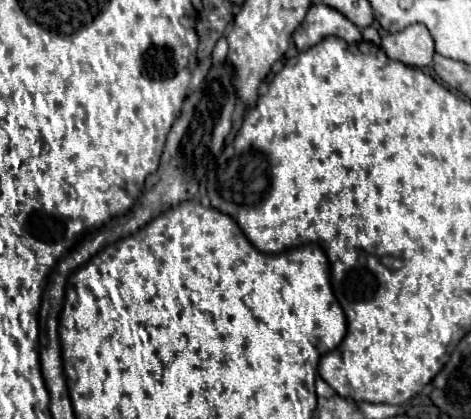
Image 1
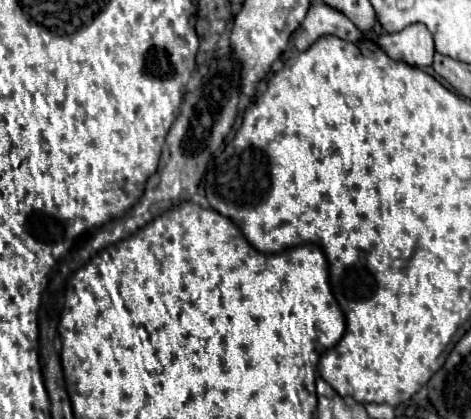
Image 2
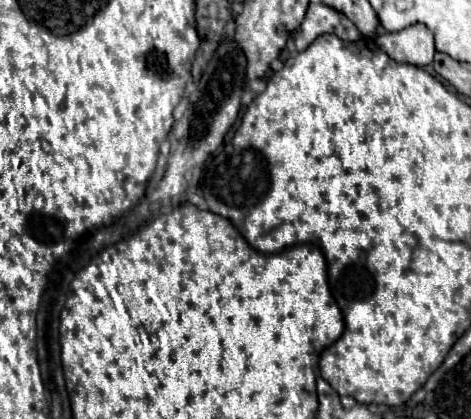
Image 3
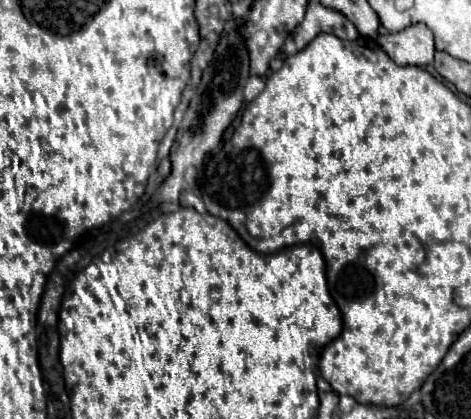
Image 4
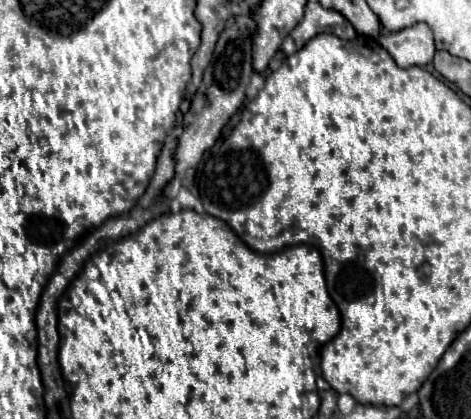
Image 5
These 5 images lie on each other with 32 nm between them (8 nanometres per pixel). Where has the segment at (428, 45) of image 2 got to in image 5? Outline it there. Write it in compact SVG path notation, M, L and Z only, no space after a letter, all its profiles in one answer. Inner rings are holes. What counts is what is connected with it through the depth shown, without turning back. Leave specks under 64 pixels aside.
M422 22L394 34L380 36L378 42L400 68L426 66L432 62L436 52L432 30Z

